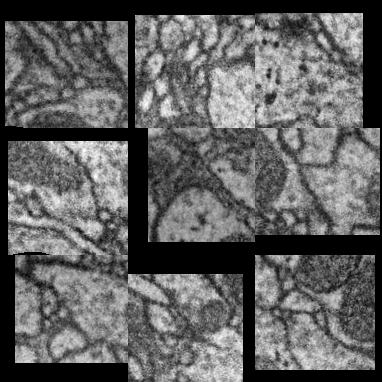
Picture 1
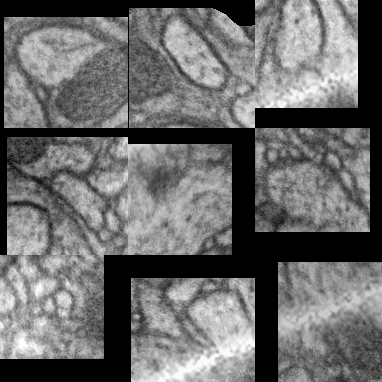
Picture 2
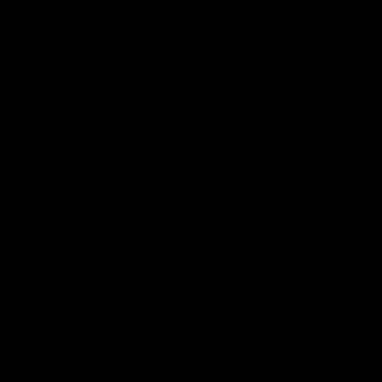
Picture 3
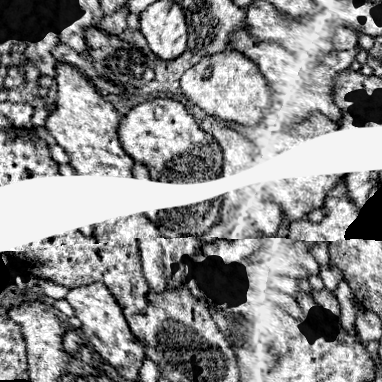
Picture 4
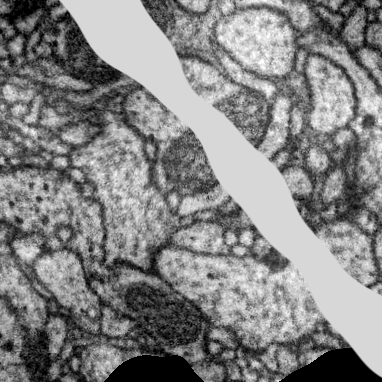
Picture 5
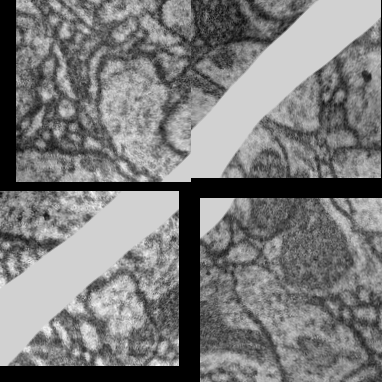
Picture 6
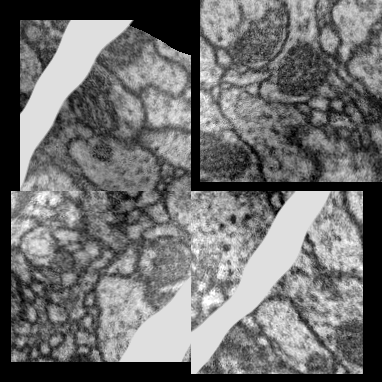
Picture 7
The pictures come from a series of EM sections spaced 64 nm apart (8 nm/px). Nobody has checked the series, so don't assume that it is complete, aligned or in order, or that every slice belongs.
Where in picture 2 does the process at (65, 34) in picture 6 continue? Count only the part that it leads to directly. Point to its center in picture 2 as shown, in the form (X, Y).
(47, 285)

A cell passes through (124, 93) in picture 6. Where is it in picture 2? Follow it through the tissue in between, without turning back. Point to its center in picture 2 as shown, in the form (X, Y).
(318, 273)

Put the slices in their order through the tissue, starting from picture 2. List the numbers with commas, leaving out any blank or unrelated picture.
2, 5, 4, 7, 1, 6

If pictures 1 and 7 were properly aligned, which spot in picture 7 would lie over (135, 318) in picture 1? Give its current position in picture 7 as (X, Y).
(233, 361)

